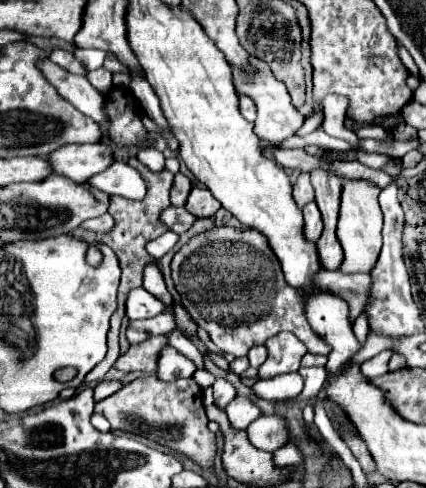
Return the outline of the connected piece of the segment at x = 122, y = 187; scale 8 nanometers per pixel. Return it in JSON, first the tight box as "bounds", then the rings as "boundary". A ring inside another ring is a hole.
{"bounds":[87,161,145,199],"boundary":[[[115,161],[107,171],[93,175],[87,179],[91,187],[99,187],[99,191],[107,191],[107,195],[119,195],[127,199],[143,199],[145,197],[145,181],[141,175],[123,161]]]}

